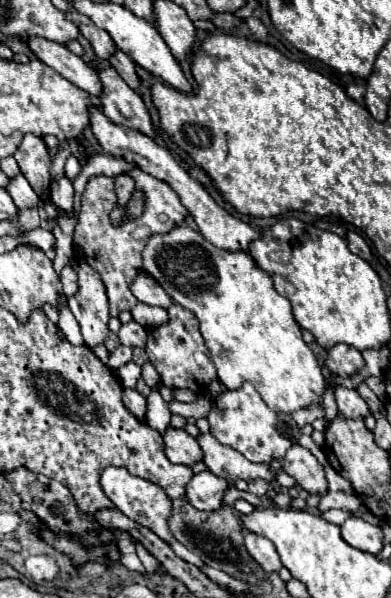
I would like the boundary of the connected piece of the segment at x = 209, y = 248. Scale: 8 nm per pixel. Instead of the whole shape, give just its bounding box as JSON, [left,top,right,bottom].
[142,226,326,412]

